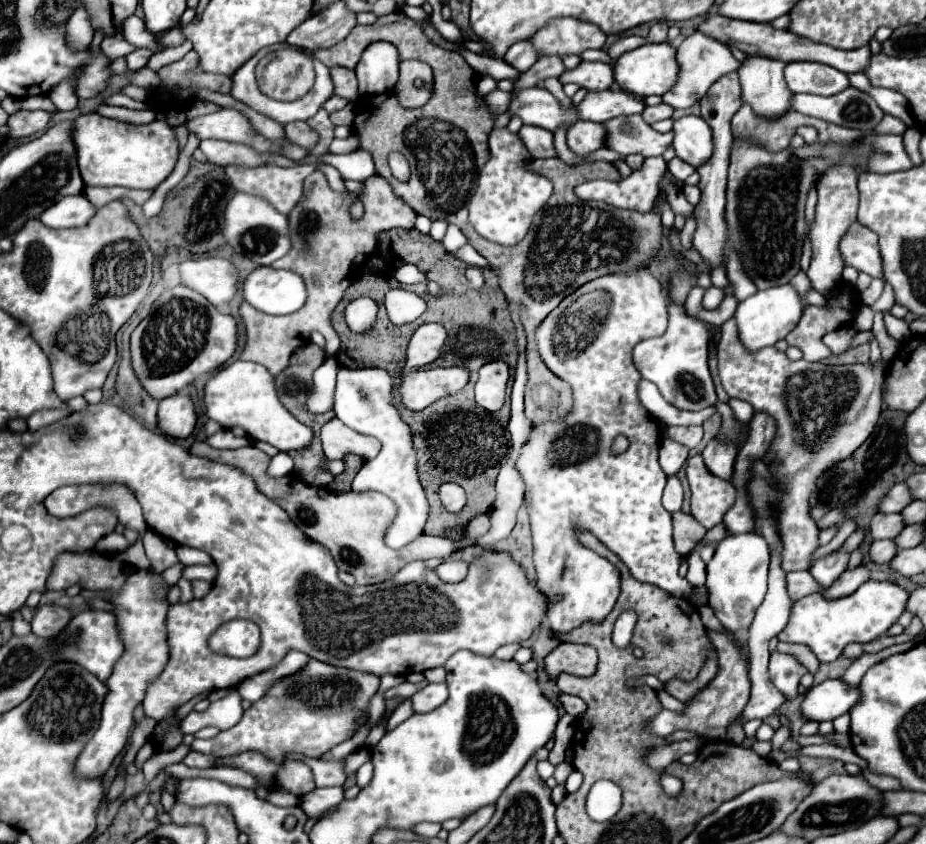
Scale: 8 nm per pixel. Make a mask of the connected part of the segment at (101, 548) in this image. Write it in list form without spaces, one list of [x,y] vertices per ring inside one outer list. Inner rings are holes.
[[[109,533],[109,535],[105,535],[105,537],[95,545],[95,551],[97,551],[97,553],[123,551],[123,549],[127,549],[127,547],[129,547],[129,543],[127,543],[127,539],[125,539],[123,535],[119,535],[119,533]]]

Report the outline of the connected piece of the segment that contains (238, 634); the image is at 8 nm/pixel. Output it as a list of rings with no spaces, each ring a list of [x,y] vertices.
[[[247,619],[223,623],[209,637],[209,649],[229,657],[251,657],[259,649],[259,643],[259,627]]]

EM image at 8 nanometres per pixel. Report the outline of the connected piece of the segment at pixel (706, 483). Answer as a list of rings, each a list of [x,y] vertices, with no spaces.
[[[701,453],[688,458],[686,476],[691,490],[691,515],[705,529],[719,525],[727,509],[735,503],[737,489],[729,481],[711,477]]]

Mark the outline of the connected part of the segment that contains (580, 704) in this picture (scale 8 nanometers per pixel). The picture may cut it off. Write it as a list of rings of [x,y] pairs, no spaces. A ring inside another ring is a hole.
[[[561,695],[559,699],[561,699],[561,703],[563,703],[565,711],[567,711],[567,713],[571,713],[571,715],[579,715],[579,713],[583,713],[583,711],[587,709],[585,701],[583,701],[583,699],[579,699],[579,697],[575,697],[575,695]]]

